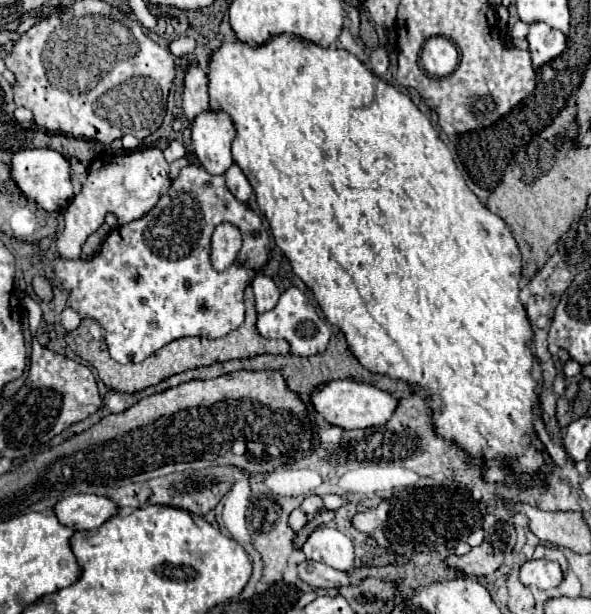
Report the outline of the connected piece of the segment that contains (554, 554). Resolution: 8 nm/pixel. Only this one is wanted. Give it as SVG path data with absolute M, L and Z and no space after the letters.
M537 546L535 548L535 554L533 558L543 558L543 560L559 560L559 564L563 564L563 572L567 576L567 558L563 556L563 552L559 548L553 548L553 546Z

